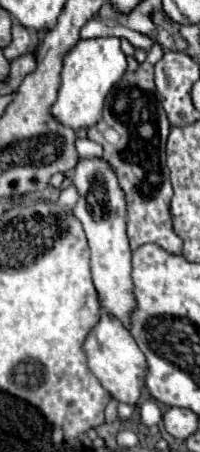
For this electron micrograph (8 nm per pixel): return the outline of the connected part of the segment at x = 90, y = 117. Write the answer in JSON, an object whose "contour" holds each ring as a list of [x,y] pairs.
{"contour":[[[98,37],[98,39],[80,39],[66,55],[62,67],[62,85],[58,91],[58,99],[52,107],[52,115],[72,127],[74,131],[80,127],[92,127],[102,117],[102,107],[112,85],[126,71],[126,55],[120,49],[120,37]]]}

